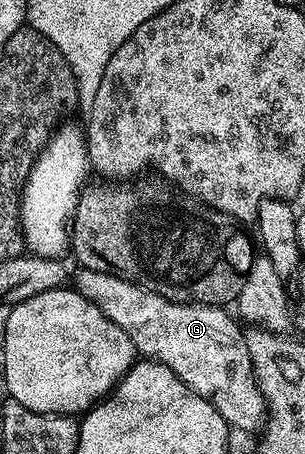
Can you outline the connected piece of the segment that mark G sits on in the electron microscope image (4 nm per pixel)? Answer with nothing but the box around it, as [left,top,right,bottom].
[77,268,266,430]

